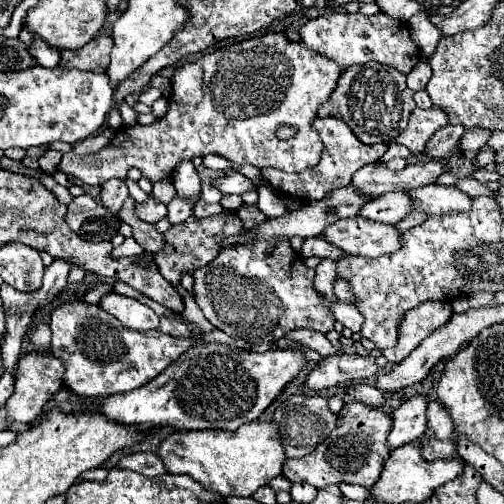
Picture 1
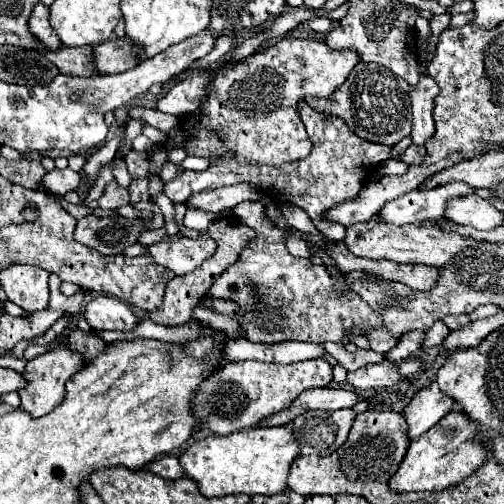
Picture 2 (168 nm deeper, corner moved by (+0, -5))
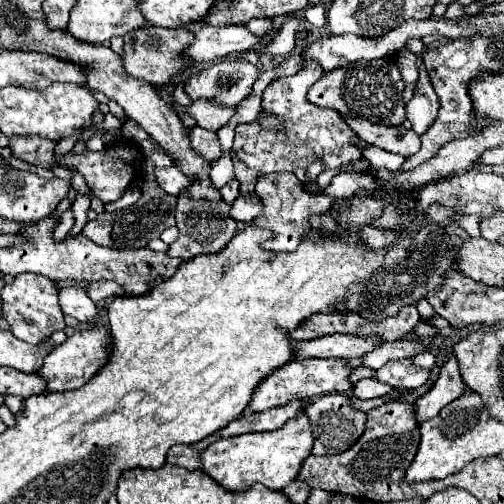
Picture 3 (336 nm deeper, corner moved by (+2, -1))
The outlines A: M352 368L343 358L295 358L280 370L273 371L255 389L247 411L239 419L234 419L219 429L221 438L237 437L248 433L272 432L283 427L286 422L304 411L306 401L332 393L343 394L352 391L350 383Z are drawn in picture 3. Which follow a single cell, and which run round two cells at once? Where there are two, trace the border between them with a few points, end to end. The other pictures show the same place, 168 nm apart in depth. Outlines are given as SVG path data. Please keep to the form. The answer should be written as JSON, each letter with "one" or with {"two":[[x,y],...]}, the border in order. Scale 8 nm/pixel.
{"A":{"two":[[305,401],[295,399],[286,405],[268,408],[263,411],[247,411]]}}

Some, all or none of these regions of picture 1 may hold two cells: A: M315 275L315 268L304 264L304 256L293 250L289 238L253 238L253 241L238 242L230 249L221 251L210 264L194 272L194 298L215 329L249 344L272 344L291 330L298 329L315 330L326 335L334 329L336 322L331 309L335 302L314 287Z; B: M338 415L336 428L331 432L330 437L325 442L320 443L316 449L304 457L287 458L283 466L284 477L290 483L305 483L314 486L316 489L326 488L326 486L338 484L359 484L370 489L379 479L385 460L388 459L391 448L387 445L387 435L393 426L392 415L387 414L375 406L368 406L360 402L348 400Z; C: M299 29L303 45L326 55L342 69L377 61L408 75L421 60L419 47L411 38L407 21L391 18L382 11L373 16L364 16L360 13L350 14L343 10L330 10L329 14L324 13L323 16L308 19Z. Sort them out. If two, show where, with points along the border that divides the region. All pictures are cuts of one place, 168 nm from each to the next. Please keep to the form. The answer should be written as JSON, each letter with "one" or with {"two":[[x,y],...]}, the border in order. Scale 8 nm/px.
{"A":"one","B":"one","C":"one"}

